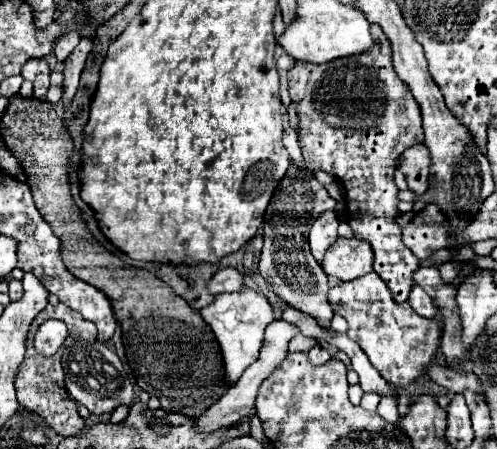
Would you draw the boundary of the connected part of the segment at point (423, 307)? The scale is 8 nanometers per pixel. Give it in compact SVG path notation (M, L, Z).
M414 286L414 288L412 288L412 292L410 292L410 296L408 296L408 304L410 304L410 306L414 308L414 312L416 312L418 316L422 316L422 318L434 318L436 312L438 312L434 300L432 300L432 298L426 294L426 290L420 288L420 286Z

